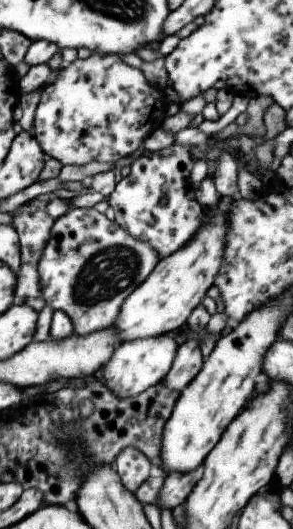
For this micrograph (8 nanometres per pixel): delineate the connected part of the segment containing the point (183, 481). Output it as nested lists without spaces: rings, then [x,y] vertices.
[[[200,465],[188,473],[168,473],[162,489],[158,493],[158,501],[162,505],[162,508],[159,509],[172,510],[174,507],[185,503],[188,495],[194,489],[194,485],[198,483],[202,471],[202,465]]]

